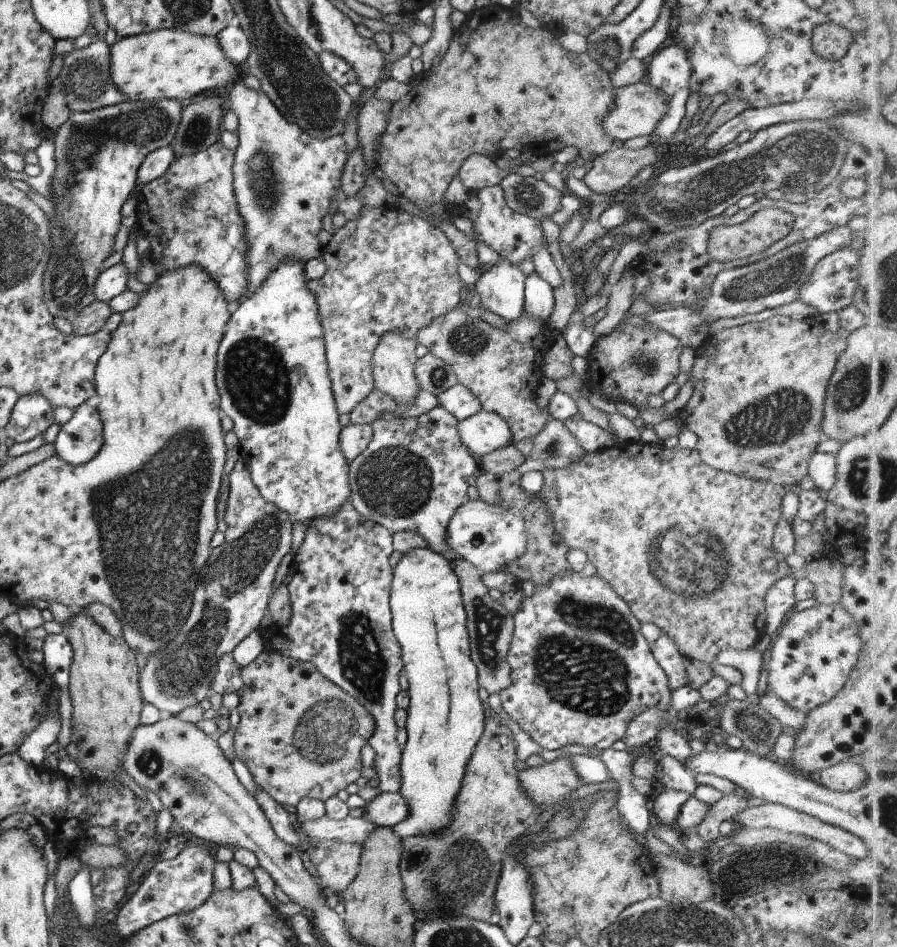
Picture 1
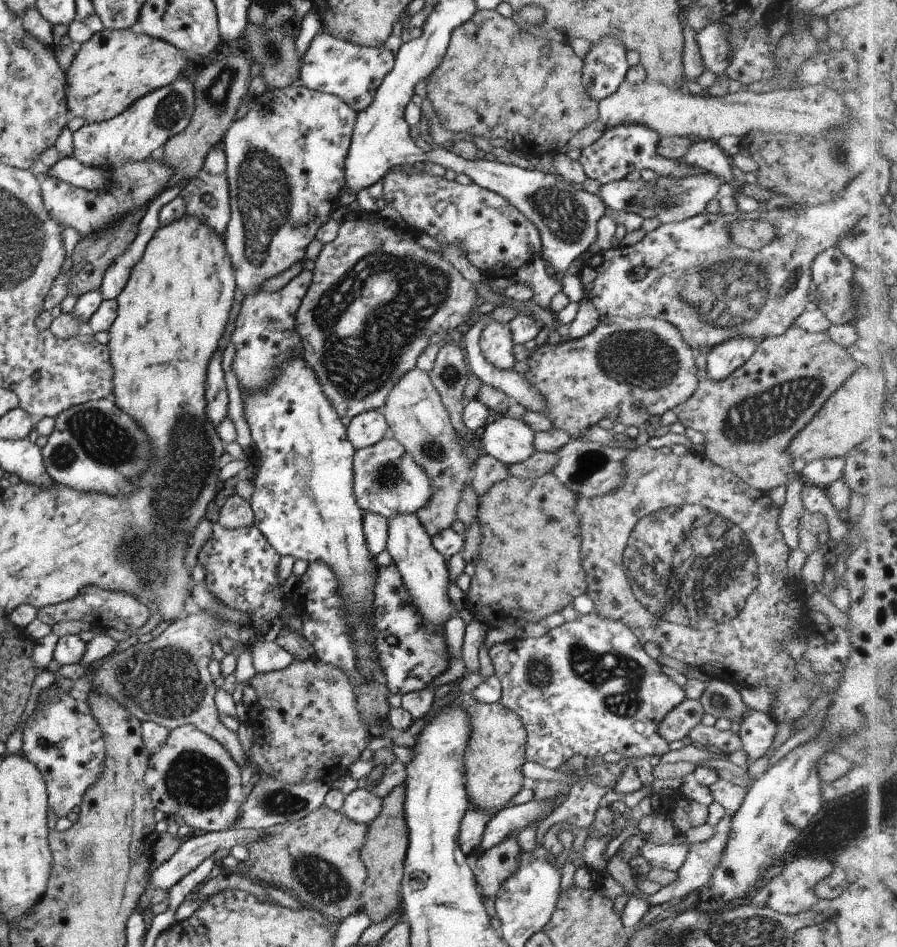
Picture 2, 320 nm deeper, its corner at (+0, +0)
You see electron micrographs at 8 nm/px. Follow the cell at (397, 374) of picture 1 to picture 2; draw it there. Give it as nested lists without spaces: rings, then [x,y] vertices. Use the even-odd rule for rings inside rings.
[[[416,366],[406,372],[393,385],[384,406],[377,409],[386,420],[388,435],[395,439],[411,455],[428,476],[432,493],[429,500],[414,513],[426,533],[432,537],[443,529],[449,529],[455,517],[455,506],[461,490],[469,486],[473,464],[464,453],[457,433],[451,426],[448,412],[425,371]]]

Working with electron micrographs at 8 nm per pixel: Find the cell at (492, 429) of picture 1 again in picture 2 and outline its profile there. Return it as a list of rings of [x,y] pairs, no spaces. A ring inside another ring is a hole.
[[[492,416],[479,432],[479,444],[485,454],[506,465],[523,462],[534,452],[534,431],[523,421],[503,416]]]

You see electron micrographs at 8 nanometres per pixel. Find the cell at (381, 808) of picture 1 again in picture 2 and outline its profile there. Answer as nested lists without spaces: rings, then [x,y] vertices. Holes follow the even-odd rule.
[[[355,789],[344,795],[339,810],[356,823],[368,825],[381,810],[382,799],[365,789]]]

